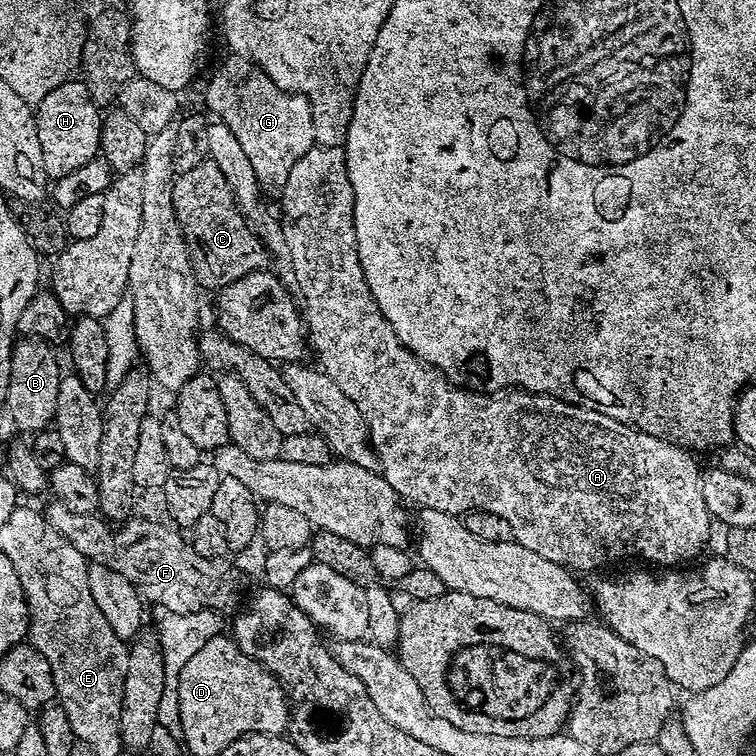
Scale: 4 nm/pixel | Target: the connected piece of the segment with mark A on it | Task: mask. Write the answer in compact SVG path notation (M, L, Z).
M317 146L311 149L307 155L303 156L298 162L298 166L294 166L294 170L290 172L290 178L286 186L282 190L282 197L284 196L284 216L282 212L282 223L284 226L284 237L286 238L286 246L290 246L290 262L294 270L294 278L296 279L296 288L300 296L304 299L304 312L302 308L302 320L306 325L306 340L312 348L316 351L316 356L320 359L319 367L326 373L326 375L336 383L338 390L342 390L342 394L346 394L346 398L350 398L350 402L354 402L354 406L358 406L358 410L362 410L362 418L366 422L368 432L371 433L373 441L376 446L376 454L378 457L378 468L384 476L386 482L393 487L393 490L403 498L405 501L413 500L414 503L420 504L421 509L429 508L430 510L438 510L442 514L450 514L451 516L463 517L469 512L489 512L490 514L498 514L498 518L506 518L506 522L510 522L510 526L514 530L514 541L523 546L526 550L530 550L534 554L542 554L542 558L546 558L550 562L554 562L558 566L569 570L580 572L596 572L599 568L608 568L611 564L620 564L623 560L641 560L644 564L657 564L660 568L668 568L664 570L676 570L679 564L688 564L704 547L708 544L708 539L712 536L712 527L714 521L712 515L708 513L706 506L706 498L702 498L702 486L700 481L702 479L702 468L699 468L694 461L691 460L691 455L685 454L683 451L677 450L672 446L665 446L663 443L657 442L643 434L637 434L632 430L625 430L620 426L609 426L607 423L601 422L599 419L587 420L584 416L575 416L572 410L564 410L568 412L524 412L528 408L529 395L520 390L515 393L516 397L513 400L491 400L488 396L483 396L480 392L467 392L469 389L464 386L453 386L445 377L441 376L439 372L425 366L418 357L412 355L410 349L402 346L402 342L398 338L398 334L394 334L394 330L390 326L390 322L386 322L386 318L382 314L382 310L378 310L378 302L374 302L374 298L370 294L370 290L366 286L366 274L362 274L362 266L360 259L356 253L356 239L354 238L354 190L350 186L350 178L346 170L346 162L344 161L344 149L340 146Z

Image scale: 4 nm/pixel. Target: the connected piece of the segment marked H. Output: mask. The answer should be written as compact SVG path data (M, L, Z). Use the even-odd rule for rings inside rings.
M70 78L62 86L58 86L42 98L40 104L35 105L36 129L38 142L42 146L42 166L46 166L46 174L53 181L58 181L66 174L74 174L78 166L86 166L86 162L97 159L100 151L100 122L101 109L92 101L90 90L86 90L83 79Z

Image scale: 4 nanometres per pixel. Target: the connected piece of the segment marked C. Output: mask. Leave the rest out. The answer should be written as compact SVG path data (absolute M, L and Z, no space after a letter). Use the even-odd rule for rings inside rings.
M211 158L194 166L194 170L177 175L174 182L174 214L190 254L192 277L201 289L225 288L246 274L261 271L269 263L264 243L244 221L222 170L218 170Z

